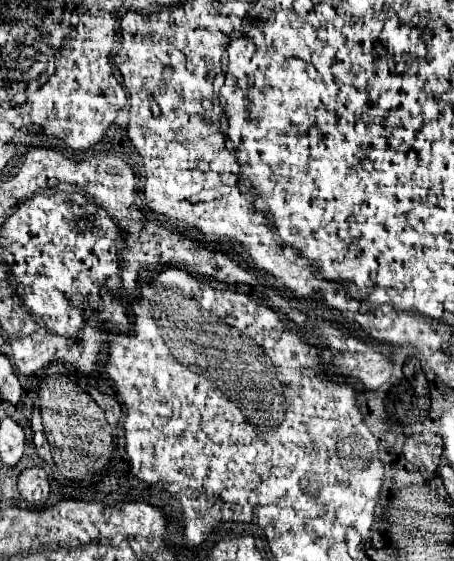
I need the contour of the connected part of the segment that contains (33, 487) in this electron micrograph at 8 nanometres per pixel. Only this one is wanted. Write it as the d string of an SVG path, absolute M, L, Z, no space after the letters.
M27 468L19 474L19 492L31 504L42 503L50 493L50 482L47 472L43 468Z

